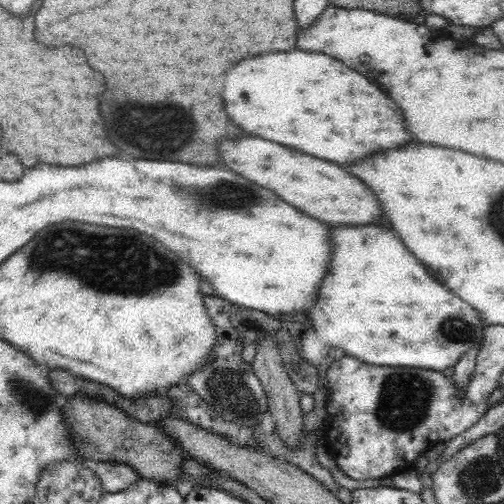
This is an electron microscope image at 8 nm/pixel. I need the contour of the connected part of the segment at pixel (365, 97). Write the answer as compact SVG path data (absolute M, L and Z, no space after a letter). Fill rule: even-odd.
M290 50L290 52L270 52L238 62L228 74L224 84L224 106L230 120L244 132L260 136L264 140L274 140L278 144L290 146L298 152L310 154L314 158L346 164L364 158L374 152L382 152L394 146L404 146L412 138L402 124L402 116L392 100L378 92L364 76L346 68L332 56L318 52Z

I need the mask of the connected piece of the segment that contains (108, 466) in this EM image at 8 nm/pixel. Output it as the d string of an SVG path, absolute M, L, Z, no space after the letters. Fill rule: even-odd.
M110 461L96 462L94 471L100 478L105 493L122 492L139 479L138 473L130 465L111 463Z

